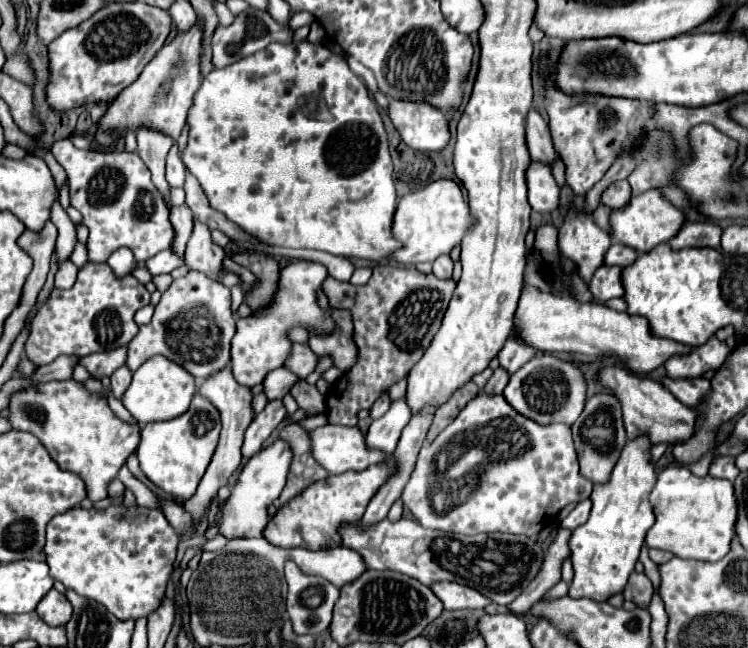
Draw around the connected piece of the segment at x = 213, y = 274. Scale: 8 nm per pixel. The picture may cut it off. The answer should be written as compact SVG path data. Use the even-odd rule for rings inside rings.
M195 222L195 230L191 240L187 242L185 250L185 264L189 270L203 272L211 280L221 280L225 276L225 266L223 266L225 252L217 244L213 244L211 234L203 224Z

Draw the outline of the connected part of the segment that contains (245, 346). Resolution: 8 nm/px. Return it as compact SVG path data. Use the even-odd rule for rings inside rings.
M293 262L281 270L281 288L277 292L275 302L259 312L253 318L237 322L237 334L231 342L231 368L233 376L241 386L255 386L261 384L267 372L283 366L291 352L291 342L287 340L285 332L293 326L315 326L319 332L329 332L333 322L327 312L323 312L315 302L315 292L321 288L323 280L327 278L327 268L317 262Z

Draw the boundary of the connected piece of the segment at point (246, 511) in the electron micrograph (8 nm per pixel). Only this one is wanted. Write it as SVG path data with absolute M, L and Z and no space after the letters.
M283 440L273 442L271 446L249 458L249 462L241 468L237 482L229 488L231 490L229 498L223 502L221 518L217 522L217 534L225 536L227 540L263 538L263 532L269 524L267 508L279 498L285 486L289 464L291 464L291 450L283 444Z

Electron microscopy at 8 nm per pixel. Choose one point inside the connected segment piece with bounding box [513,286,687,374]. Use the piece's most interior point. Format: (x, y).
(546, 322)

